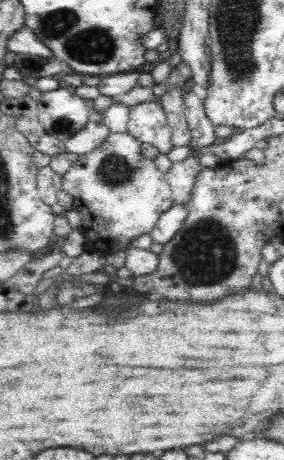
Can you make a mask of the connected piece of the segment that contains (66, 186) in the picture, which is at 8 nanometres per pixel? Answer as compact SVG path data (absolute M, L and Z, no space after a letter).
M128 131L110 132L97 149L73 162L65 175L62 175L62 189L74 199L72 209L81 216L79 229L86 239L85 250L98 251L104 255L107 252L124 251L131 246L133 239L144 233L149 234L161 214L175 202L166 173L158 170L153 160L142 154L141 144Z

